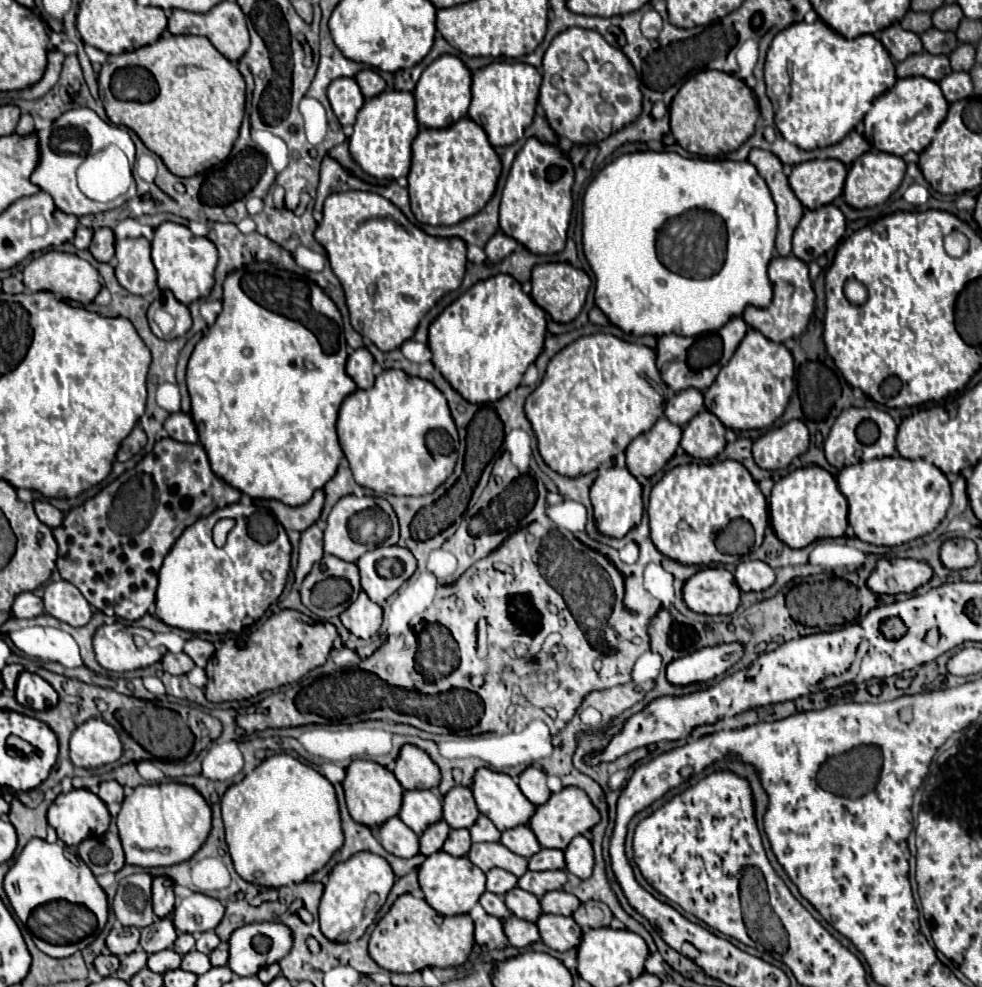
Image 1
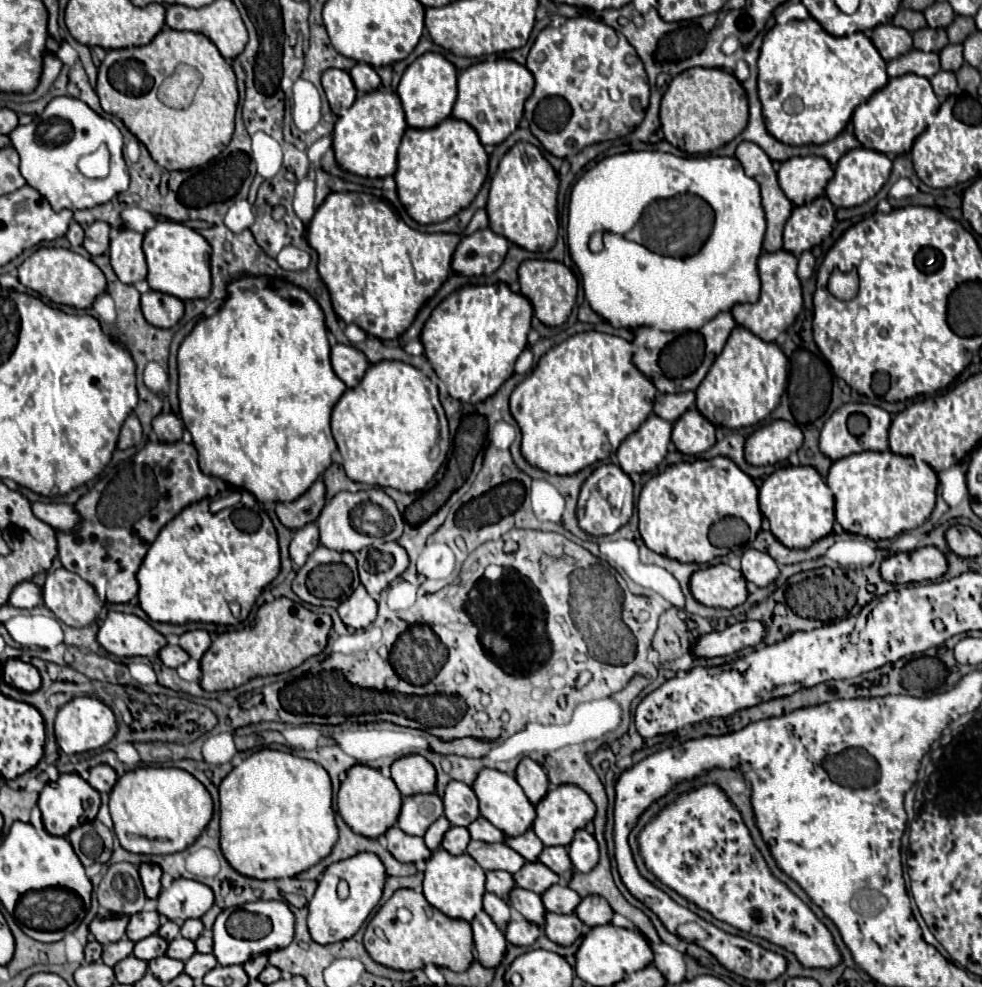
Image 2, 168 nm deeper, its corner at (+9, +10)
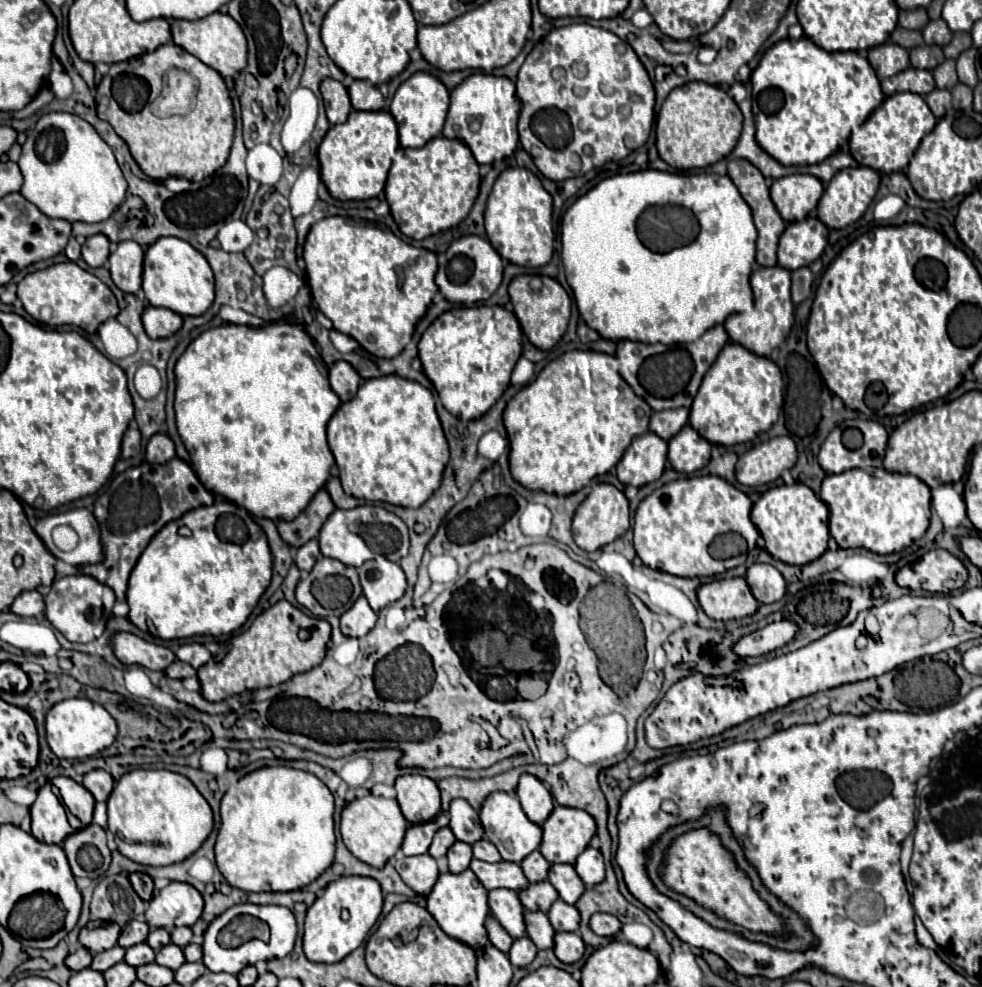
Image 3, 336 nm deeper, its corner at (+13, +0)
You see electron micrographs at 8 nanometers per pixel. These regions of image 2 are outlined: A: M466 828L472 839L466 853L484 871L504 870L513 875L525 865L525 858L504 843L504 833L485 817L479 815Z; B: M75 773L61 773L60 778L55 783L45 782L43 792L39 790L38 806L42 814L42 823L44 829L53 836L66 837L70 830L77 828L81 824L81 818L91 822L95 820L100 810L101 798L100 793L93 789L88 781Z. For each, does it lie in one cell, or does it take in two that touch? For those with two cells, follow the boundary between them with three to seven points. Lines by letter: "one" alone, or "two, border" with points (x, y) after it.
A: two, border (472, 839), (488, 842), (503, 843)
B: one

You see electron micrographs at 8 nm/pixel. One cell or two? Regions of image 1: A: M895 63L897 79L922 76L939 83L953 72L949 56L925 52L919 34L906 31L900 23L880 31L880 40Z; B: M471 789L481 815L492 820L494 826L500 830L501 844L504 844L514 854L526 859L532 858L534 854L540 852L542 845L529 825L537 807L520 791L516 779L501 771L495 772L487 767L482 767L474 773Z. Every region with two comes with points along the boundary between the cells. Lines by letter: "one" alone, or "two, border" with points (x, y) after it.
A: two, border (923, 51), (910, 54), (895, 63)
B: two, border (528, 825), (516, 825), (500, 832)

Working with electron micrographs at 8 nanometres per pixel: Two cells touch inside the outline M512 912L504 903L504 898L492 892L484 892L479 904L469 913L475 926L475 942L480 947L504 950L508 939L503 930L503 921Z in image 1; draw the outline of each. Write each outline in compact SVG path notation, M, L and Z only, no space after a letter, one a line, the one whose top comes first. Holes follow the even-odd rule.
M486 891L480 897L479 903L488 914L498 918L500 921L504 921L512 915L512 912L510 912L504 903L504 898L498 896L498 894L492 894L492 892Z
M479 903L469 913L475 926L475 942L480 947L504 950L508 944L508 939L503 930L503 921L488 914Z

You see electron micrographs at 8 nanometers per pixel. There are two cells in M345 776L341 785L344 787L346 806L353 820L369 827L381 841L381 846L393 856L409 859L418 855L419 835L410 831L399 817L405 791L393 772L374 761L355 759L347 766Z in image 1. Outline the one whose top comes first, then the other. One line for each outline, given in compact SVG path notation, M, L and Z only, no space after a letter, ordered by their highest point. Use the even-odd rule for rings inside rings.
M355 759L347 766L345 776L341 785L344 787L346 806L350 816L358 824L372 830L382 826L390 818L399 817L405 791L388 768L374 761Z
M400 817L390 818L372 831L381 841L381 846L393 856L409 859L420 853L419 835L410 831Z

